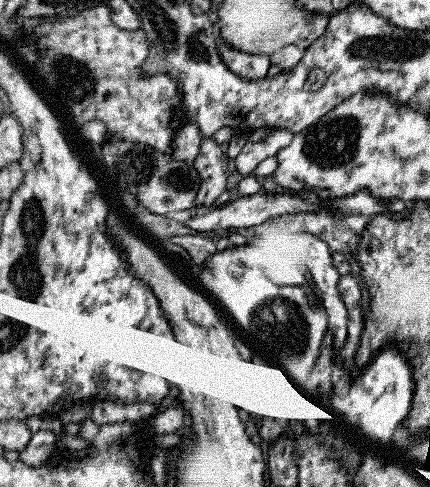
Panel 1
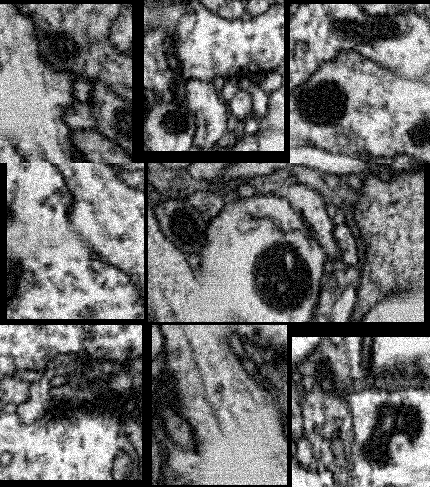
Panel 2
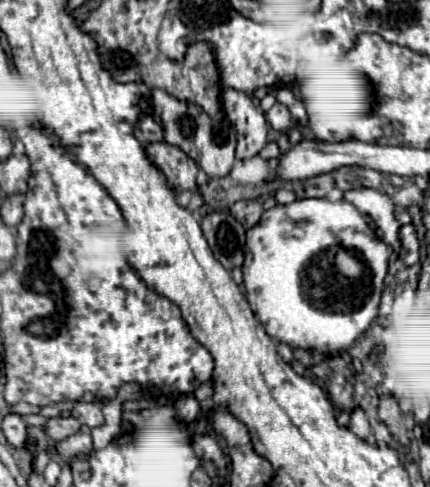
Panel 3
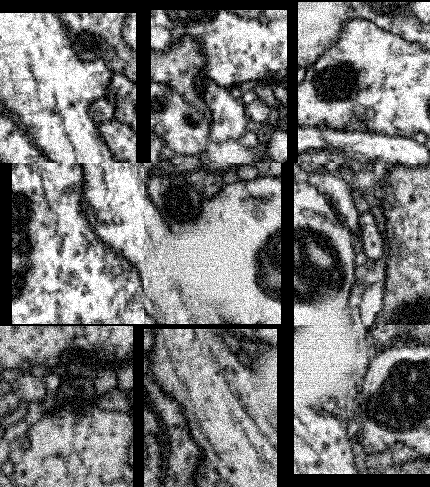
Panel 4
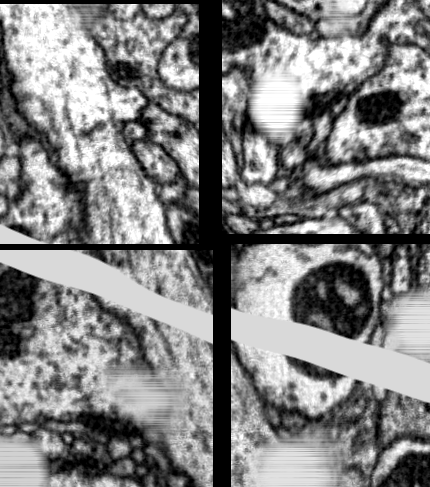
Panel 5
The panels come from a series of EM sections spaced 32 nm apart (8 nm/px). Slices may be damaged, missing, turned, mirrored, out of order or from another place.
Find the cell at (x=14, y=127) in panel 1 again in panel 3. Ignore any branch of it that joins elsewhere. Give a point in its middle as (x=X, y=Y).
(x=13, y=174)

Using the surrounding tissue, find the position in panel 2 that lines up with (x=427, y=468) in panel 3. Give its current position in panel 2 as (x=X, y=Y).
(x=360, y=486)

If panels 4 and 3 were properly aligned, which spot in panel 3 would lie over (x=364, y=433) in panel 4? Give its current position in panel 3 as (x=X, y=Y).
(x=421, y=460)

